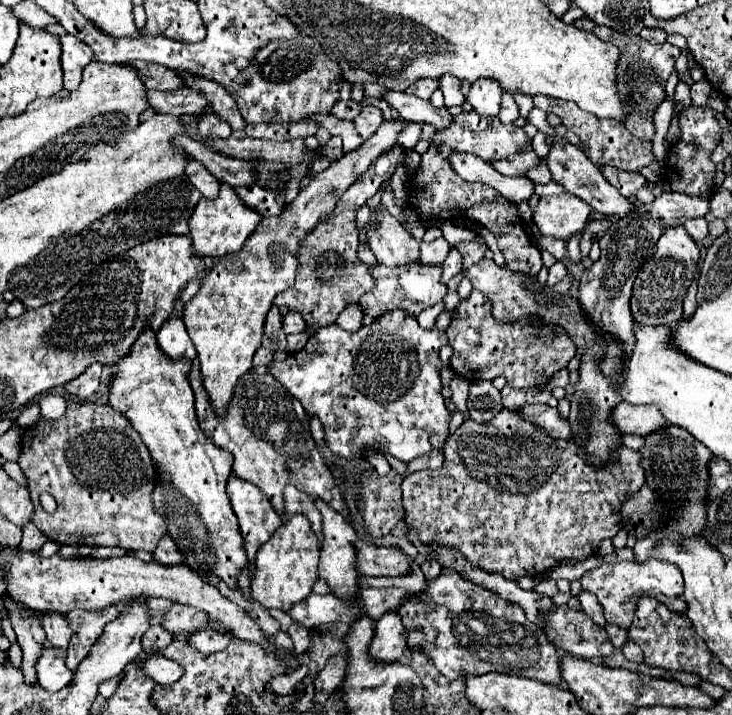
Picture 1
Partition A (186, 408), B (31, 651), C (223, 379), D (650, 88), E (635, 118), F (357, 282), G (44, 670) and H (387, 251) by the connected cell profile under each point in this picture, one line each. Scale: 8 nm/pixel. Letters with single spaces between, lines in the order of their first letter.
A
B
C
D E
F
G
H

